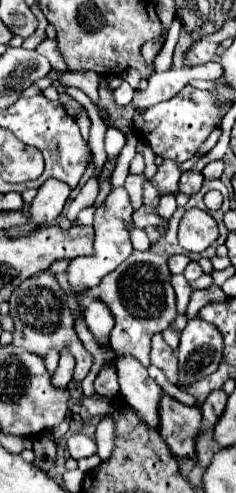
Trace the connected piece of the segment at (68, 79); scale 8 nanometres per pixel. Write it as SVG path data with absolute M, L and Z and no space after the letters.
M68 71L60 77L62 85L72 85L72 87L82 89L90 97L90 101L96 105L100 117L104 119L106 112L101 110L100 105L98 105L98 81L100 81L100 75L94 71L74 71L74 73Z

